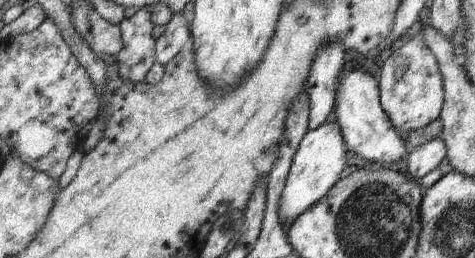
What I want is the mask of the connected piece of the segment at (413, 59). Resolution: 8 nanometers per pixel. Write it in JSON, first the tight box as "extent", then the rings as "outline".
{"extent":[378,19,445,131],"outline":[[[428,19],[422,20],[421,32],[393,55],[381,62],[378,89],[383,111],[398,131],[418,131],[440,119],[445,102],[442,76],[433,53],[426,47],[422,33],[428,25]]]}

